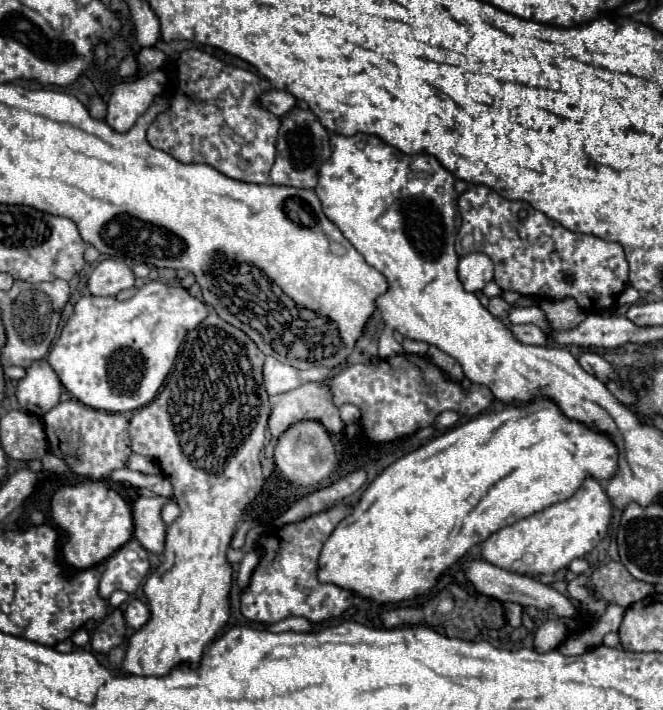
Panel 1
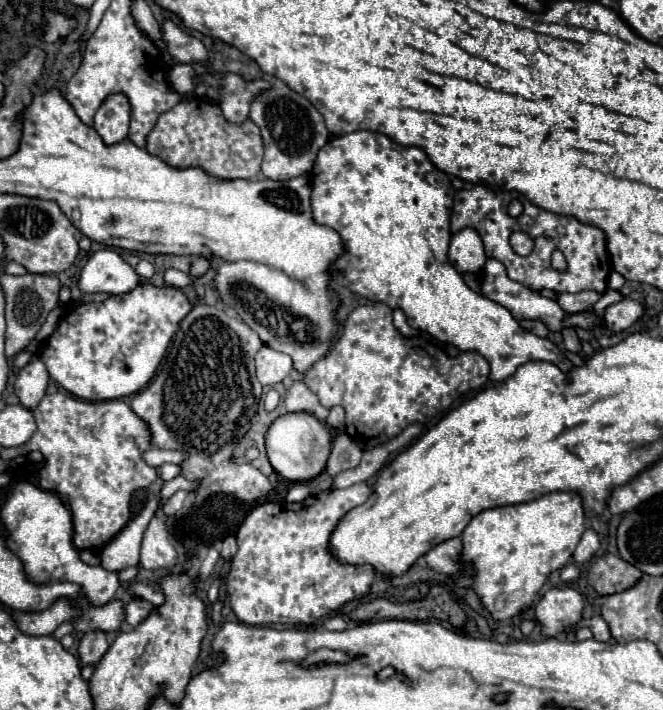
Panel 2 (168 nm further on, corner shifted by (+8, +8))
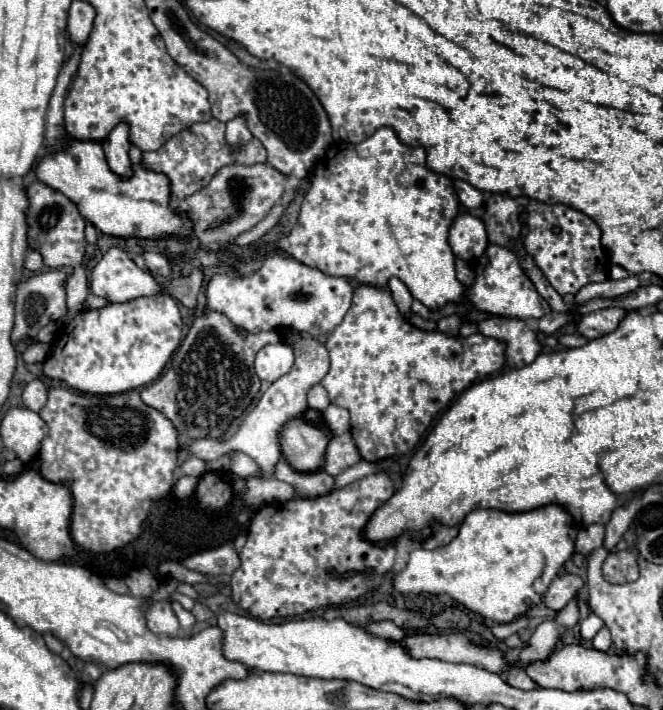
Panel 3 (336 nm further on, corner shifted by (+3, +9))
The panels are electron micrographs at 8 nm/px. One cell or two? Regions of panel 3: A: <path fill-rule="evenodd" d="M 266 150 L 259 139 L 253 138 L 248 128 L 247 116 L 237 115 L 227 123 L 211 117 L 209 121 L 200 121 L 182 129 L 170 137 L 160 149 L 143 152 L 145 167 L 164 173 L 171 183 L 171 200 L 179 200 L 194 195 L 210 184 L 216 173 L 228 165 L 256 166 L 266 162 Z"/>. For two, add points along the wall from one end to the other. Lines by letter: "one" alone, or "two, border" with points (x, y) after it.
A: two, border (225, 124), (225, 139), (233, 147), (240, 146), (252, 138)

